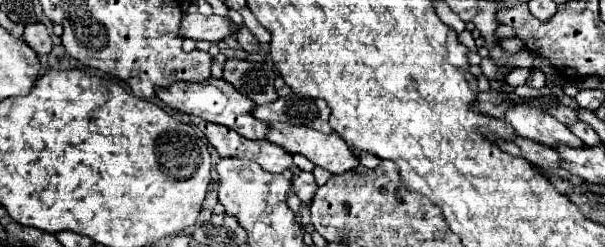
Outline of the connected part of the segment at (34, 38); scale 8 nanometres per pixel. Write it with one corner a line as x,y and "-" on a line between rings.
34,23
26,27
24,31
24,41
38,53
38,55
48,55
52,51
52,39
42,23

